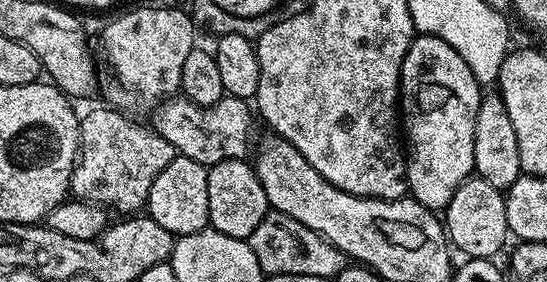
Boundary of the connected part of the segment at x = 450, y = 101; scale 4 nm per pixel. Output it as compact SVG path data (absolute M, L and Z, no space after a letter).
M424 34L414 39L403 58L399 89L399 112L403 117L403 136L407 141L405 179L408 195L430 210L448 208L459 186L474 175L475 126L477 107L481 105L482 99L483 88L477 83L471 66L467 66L467 62L463 62L459 53L451 46L447 46L445 40Z

